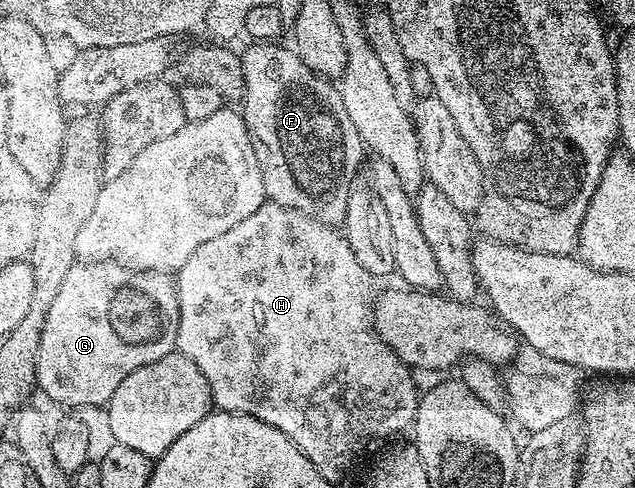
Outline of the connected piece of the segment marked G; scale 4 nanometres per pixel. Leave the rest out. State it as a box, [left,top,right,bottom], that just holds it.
[36,260,179,407]

